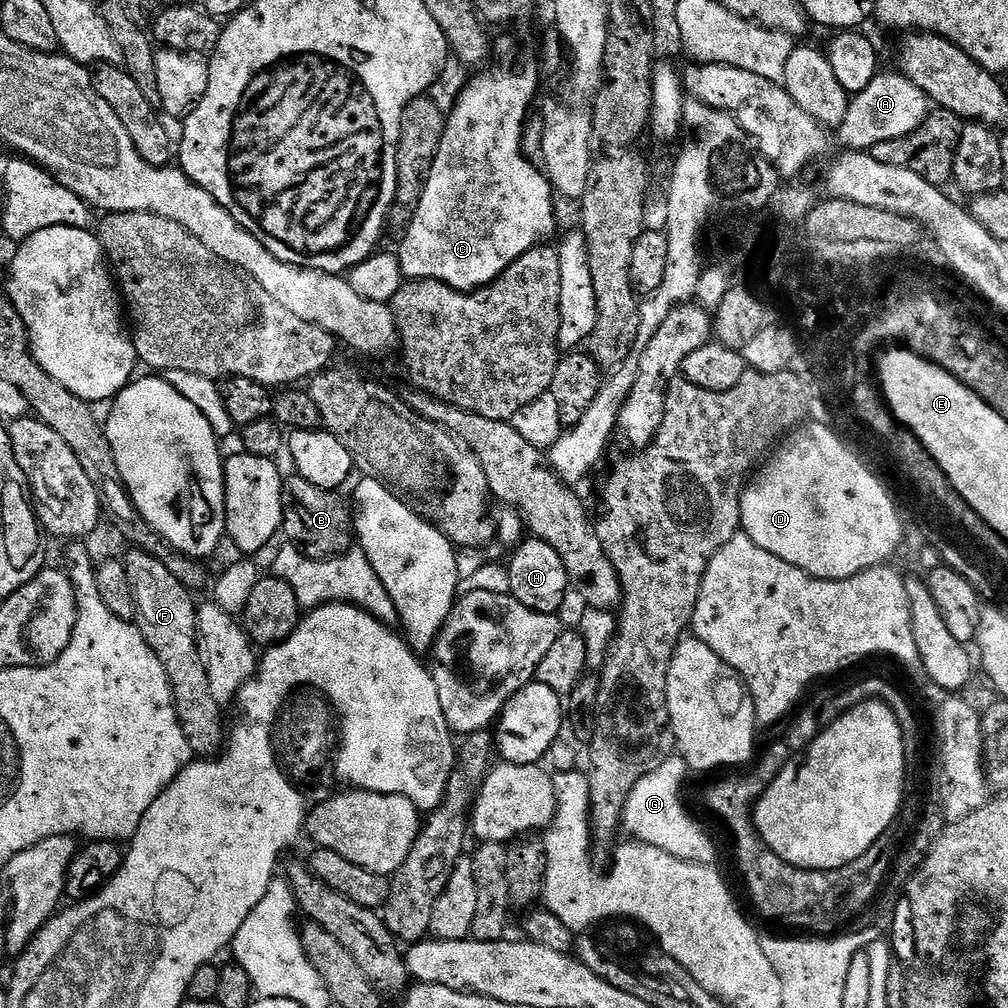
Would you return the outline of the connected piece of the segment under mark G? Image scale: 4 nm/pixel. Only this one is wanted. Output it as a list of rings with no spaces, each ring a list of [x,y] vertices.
[[[673,754],[658,766],[658,770],[650,770],[634,790],[630,790],[630,798],[626,802],[623,827],[628,828],[628,836],[650,846],[658,846],[679,860],[691,860],[694,864],[715,865],[716,844],[708,837],[708,832],[688,813],[684,800],[680,795],[684,792],[684,779],[690,776],[690,769],[684,757]]]

